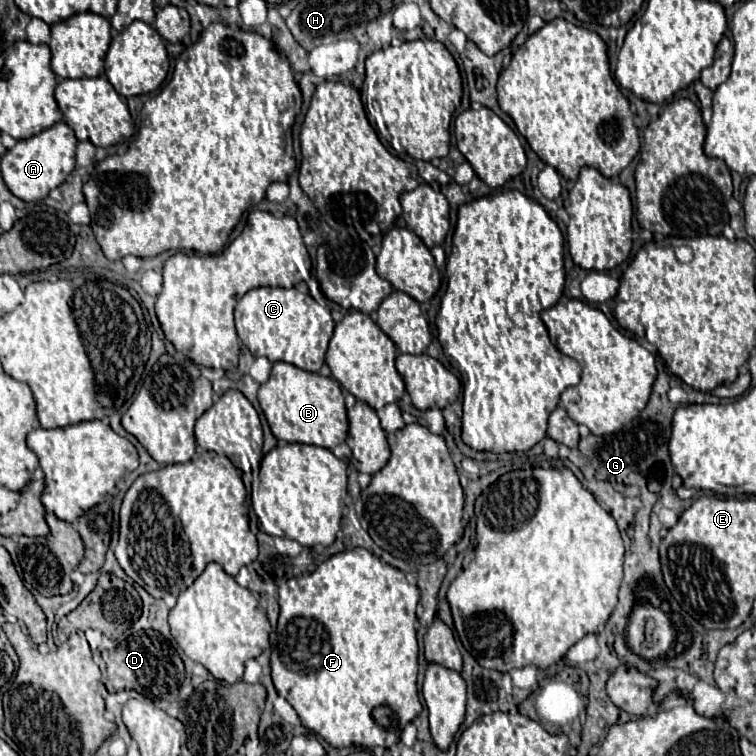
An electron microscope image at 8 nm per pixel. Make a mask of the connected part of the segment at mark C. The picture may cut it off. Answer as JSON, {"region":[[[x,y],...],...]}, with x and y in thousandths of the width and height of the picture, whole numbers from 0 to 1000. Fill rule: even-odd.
{"region":[[[413,368],[406,373],[407,386],[401,388],[392,380],[382,381],[337,381],[329,384],[311,405],[311,431],[313,431],[313,442],[319,447],[319,452],[332,463],[332,468],[340,471],[351,471],[358,479],[382,479],[390,481],[398,489],[406,492],[422,492],[422,487],[430,479],[430,466],[433,466],[433,455],[440,444],[440,434],[443,426],[438,417],[438,409],[430,390],[427,389],[422,374]]]}

